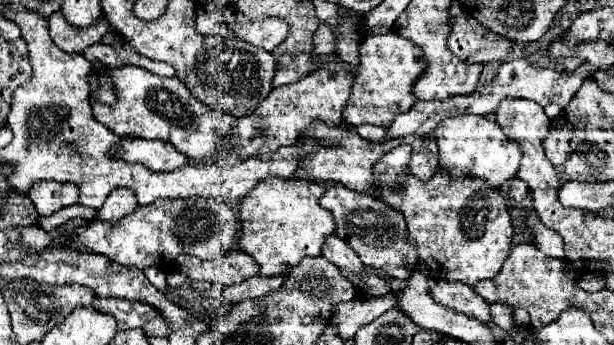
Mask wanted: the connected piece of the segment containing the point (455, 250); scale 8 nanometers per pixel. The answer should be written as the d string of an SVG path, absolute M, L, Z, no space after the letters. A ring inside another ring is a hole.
M407 144L393 148L391 152L387 152L387 156L383 156L383 160L379 160L373 172L375 180L383 180L383 184L379 184L379 196L375 198L403 212L407 220L409 238L417 242L419 258L425 260L427 266L431 268L431 278L447 282L465 282L469 286L475 286L477 280L493 278L501 270L501 264L509 254L513 238L511 216L507 210L507 200L503 198L501 190L487 188L487 184L481 184L483 180L475 180L475 176L453 178L449 172L443 172L443 168L437 168L431 180L421 182L411 176L409 160L411 160L411 148L407 148Z

